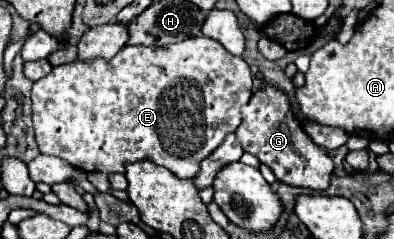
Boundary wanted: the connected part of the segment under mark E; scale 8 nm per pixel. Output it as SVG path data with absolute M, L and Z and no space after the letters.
M196 36L160 48L128 44L110 60L92 58L56 66L32 86L32 120L40 152L58 156L78 170L124 174L126 164L150 160L182 180L192 180L200 172L200 160L214 152L230 132L236 132L240 110L250 96L252 72L248 64L240 56L226 54L226 48L216 40Z

